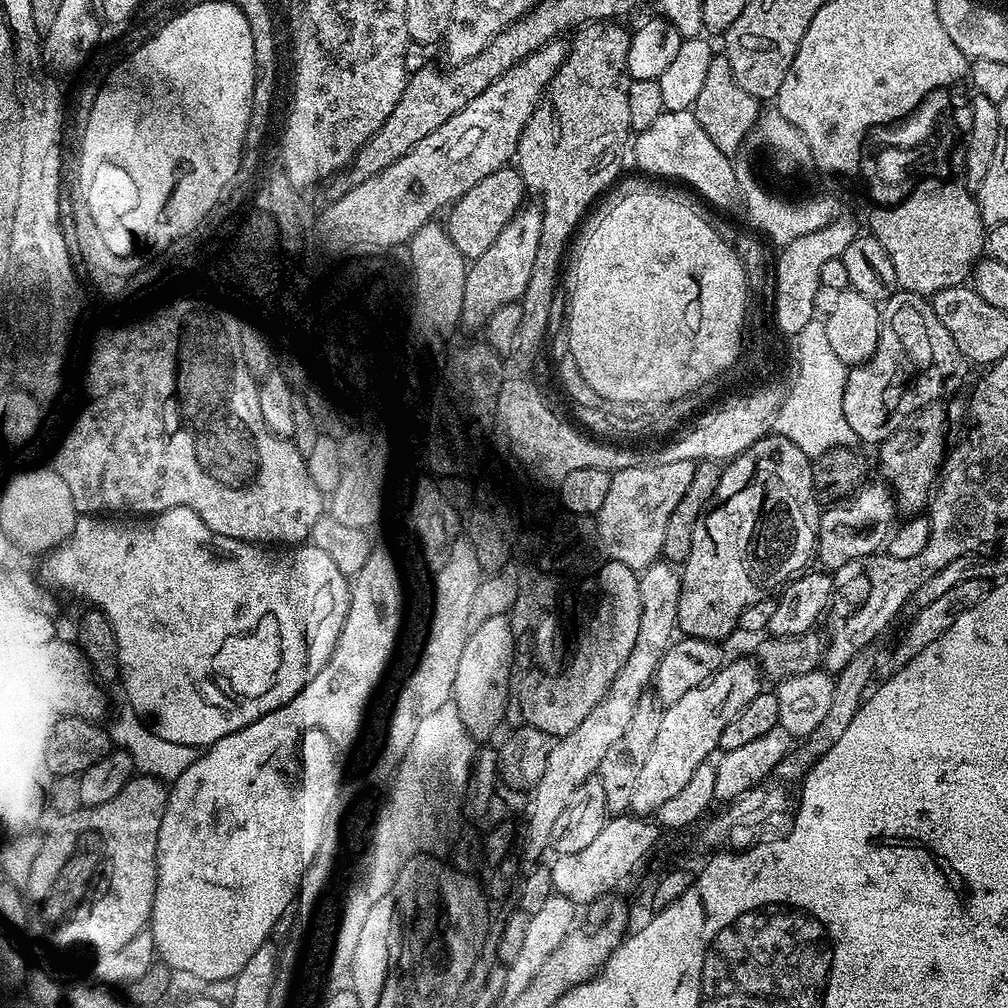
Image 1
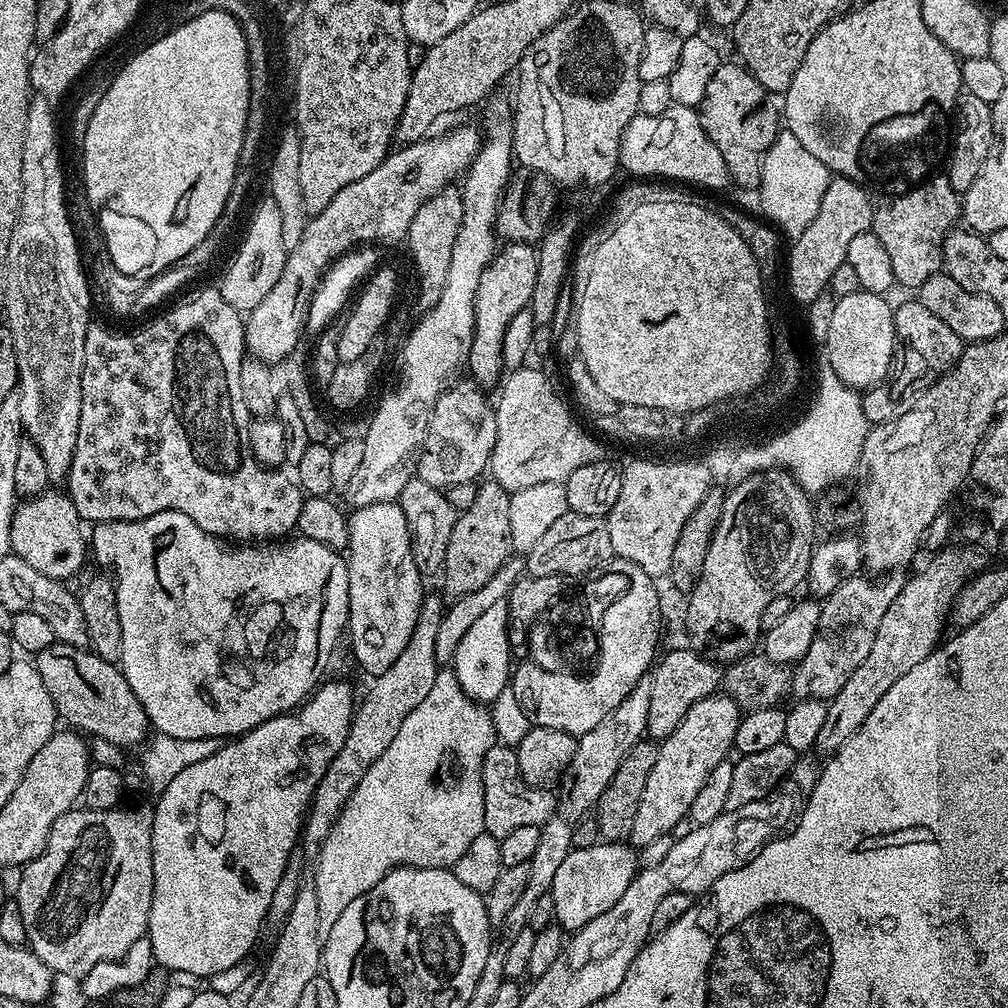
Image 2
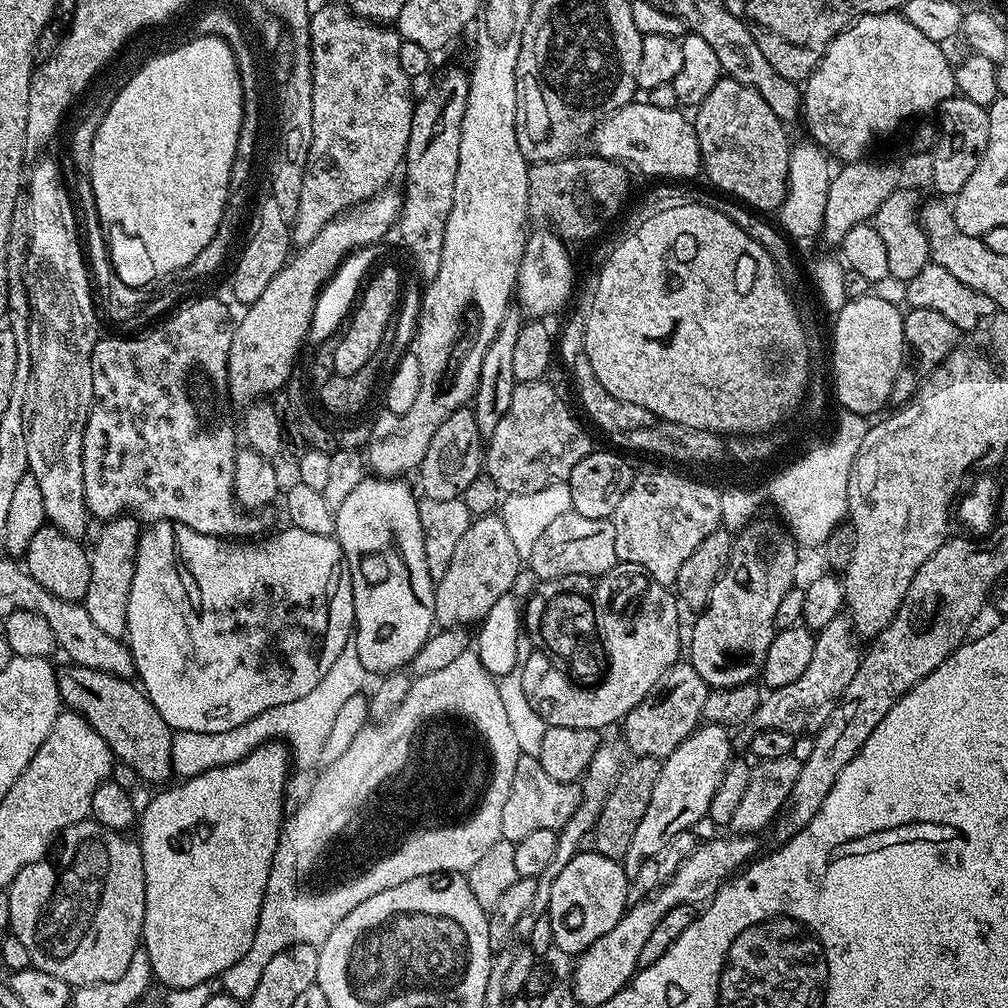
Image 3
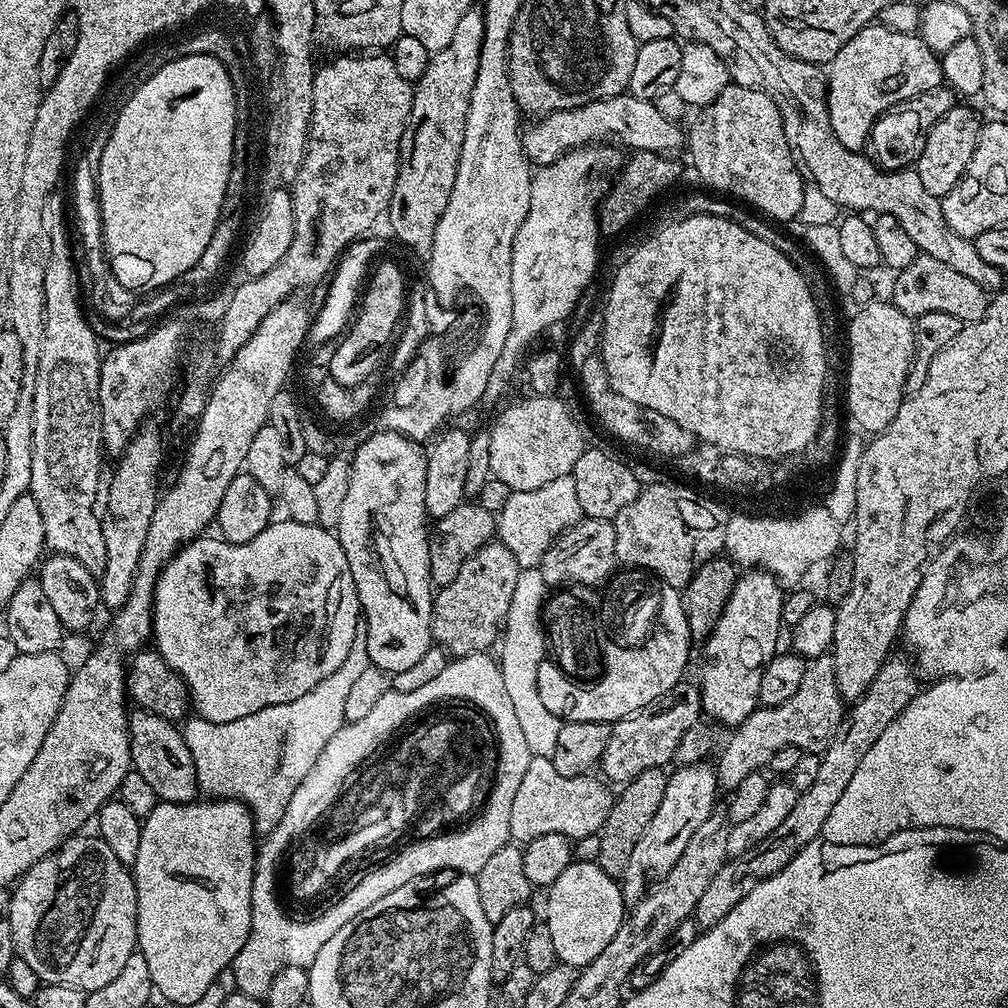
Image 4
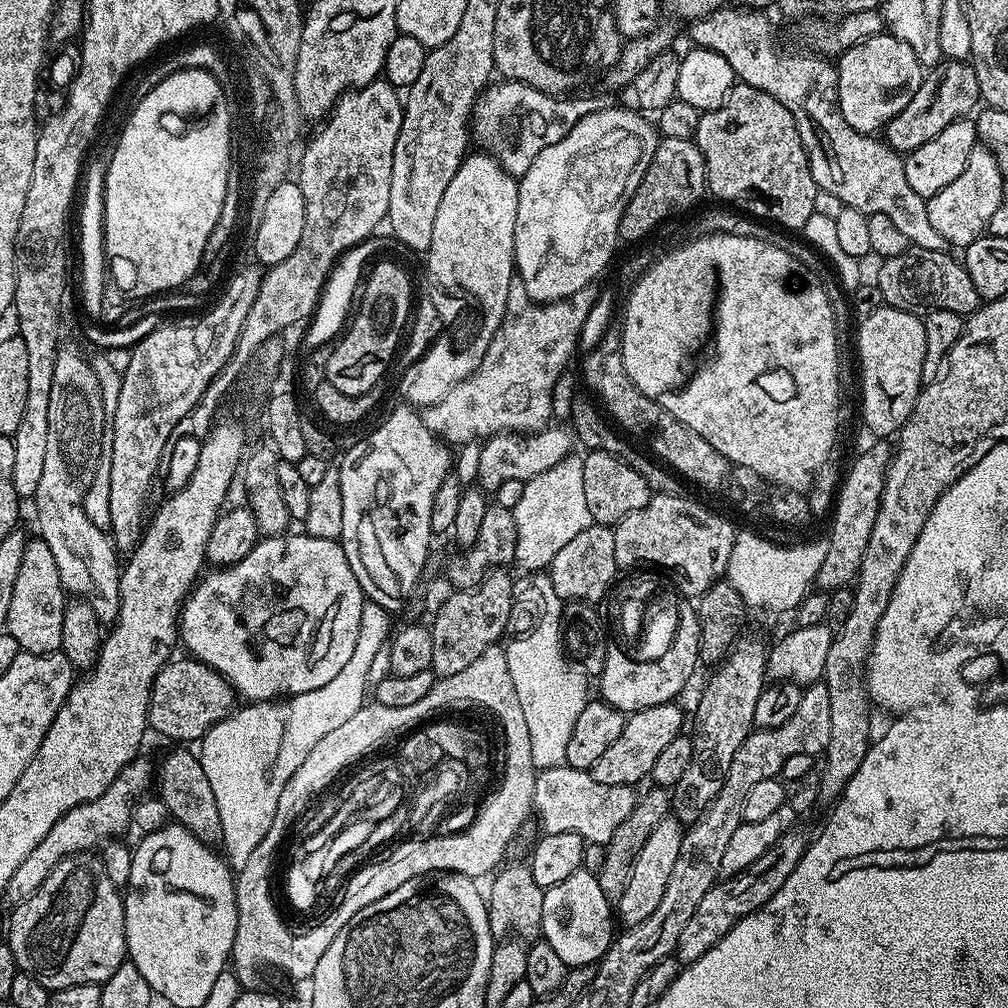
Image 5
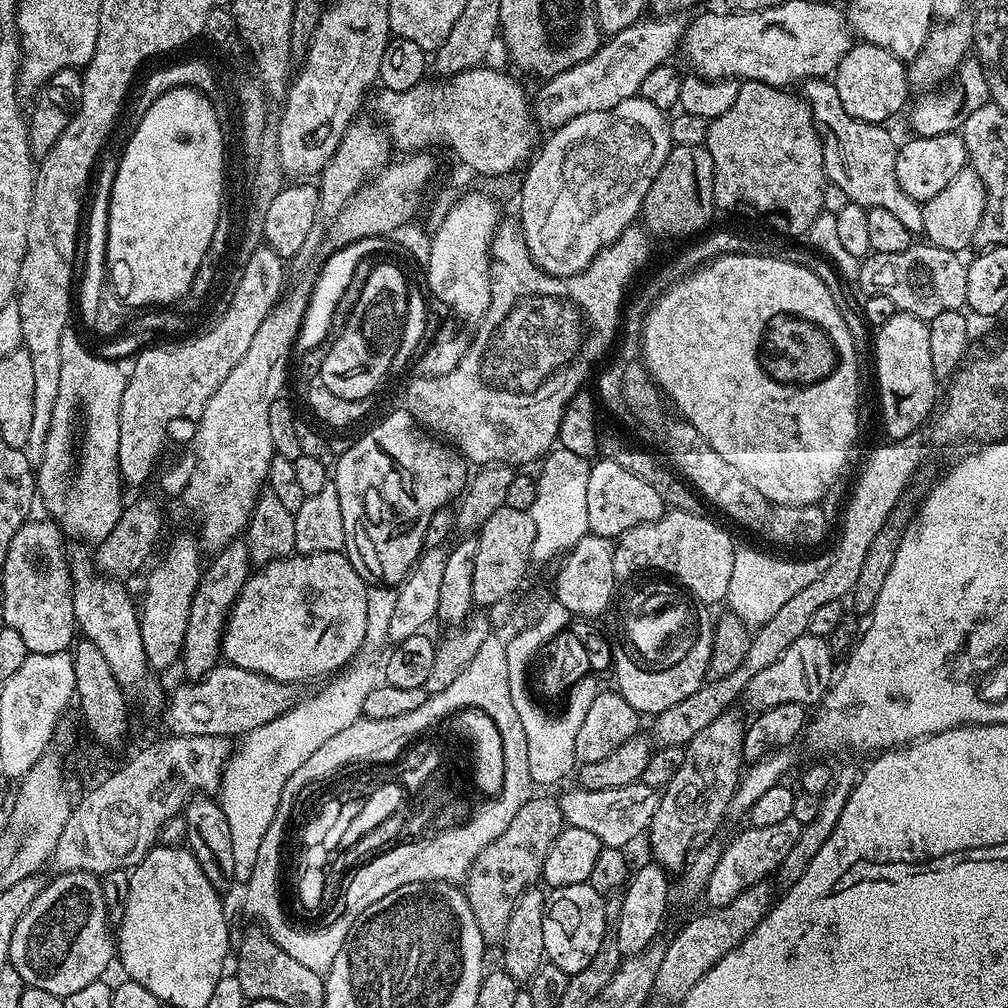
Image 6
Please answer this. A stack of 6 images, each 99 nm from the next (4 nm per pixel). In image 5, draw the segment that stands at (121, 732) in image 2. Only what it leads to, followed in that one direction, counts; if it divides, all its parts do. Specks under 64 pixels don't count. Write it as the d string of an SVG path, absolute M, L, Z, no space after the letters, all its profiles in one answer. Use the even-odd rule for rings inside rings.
M176 746L173 752L168 752L158 760L158 771L155 773L154 780L160 784L160 800L166 809L169 817L175 823L181 824L183 828L188 828L201 842L209 846L219 845L222 841L222 814L218 814L218 801L214 799L214 790L210 786L210 781L206 779L206 770L202 770L202 762L195 751L187 752L187 747Z

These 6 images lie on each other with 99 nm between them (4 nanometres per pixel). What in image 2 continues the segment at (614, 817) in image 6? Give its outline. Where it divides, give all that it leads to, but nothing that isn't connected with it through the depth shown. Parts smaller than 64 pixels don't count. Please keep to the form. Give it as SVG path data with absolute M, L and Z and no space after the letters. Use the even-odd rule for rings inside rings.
M499 742L493 744L484 759L484 831L500 841L506 834L518 830L518 826L544 825L556 812L557 797L551 796L550 793L548 788L535 788L533 784L527 784L521 778L515 747Z

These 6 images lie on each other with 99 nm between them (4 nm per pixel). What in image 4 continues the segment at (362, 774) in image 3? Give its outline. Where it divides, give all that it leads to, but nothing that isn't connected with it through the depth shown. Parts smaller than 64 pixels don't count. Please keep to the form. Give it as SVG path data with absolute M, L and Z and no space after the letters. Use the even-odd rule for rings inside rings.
M475 652L469 656L457 656L449 659L446 670L442 674L437 674L430 683L420 687L419 690L409 692L394 692L387 690L382 694L382 698L367 712L367 715L358 721L345 723L343 728L326 742L326 750L318 754L318 762L302 778L294 798L290 798L290 806L286 806L286 814L282 814L282 822L274 826L272 832L263 837L256 853L256 873L252 883L252 917L250 918L250 934L246 938L246 946L238 950L230 969L230 976L236 979L235 991L251 996L267 997L268 991L272 989L274 978L284 968L298 966L306 968L311 966L314 958L318 958L318 950L350 922L362 910L374 906L378 898L386 898L386 894L398 890L398 886L406 886L419 876L425 876L431 872L441 872L443 868L452 868L456 872L478 873L482 866L486 866L494 854L503 844L510 840L510 810L514 807L514 796L518 794L518 786L522 783L522 778L526 774L526 766L530 766L533 755L530 746L526 746L526 738L522 734L522 726L518 726L518 718L514 714L514 705L510 702L510 694L506 694L506 682L502 682L502 670L495 659L491 660L488 652ZM444 694L460 694L460 696L470 696L474 702L484 704L486 710L496 718L498 730L500 730L500 740L502 740L502 762L500 762L500 778L498 778L498 788L494 796L490 798L492 802L486 802L486 812L482 814L480 822L474 824L474 828L466 834L444 838L444 840L434 840L420 844L416 848L410 848L404 852L400 858L396 858L386 870L370 874L366 880L360 882L360 886L334 910L330 910L322 920L300 926L300 924L290 924L286 918L280 914L276 908L274 900L274 868L280 850L288 840L302 840L306 836L304 828L328 806L328 802L334 798L334 792L338 790L344 774L364 756L368 754L376 742L380 742L390 728L394 728L398 722L402 722L410 712L418 710L420 706L430 706L428 702L434 698L440 698Z

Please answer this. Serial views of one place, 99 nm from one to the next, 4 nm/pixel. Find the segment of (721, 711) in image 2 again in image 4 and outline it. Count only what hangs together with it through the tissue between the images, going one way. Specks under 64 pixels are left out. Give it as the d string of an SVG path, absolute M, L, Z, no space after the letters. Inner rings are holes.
M701 762L685 768L677 767L675 771L669 775L666 794L662 797L654 818L631 851L630 862L620 884L625 905L639 904L653 882L674 870L678 858L682 858L682 850L686 850L690 838L694 838L694 830L698 830L698 826L702 826L702 822L714 814L715 808L712 807L716 804L716 792L718 793L715 767L711 763Z

